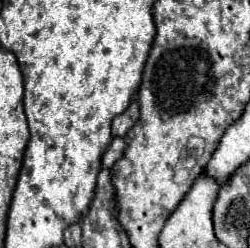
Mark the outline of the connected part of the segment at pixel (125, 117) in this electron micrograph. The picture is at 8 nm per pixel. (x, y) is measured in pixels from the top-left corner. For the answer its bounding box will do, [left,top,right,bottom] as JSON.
[112,102,138,138]

